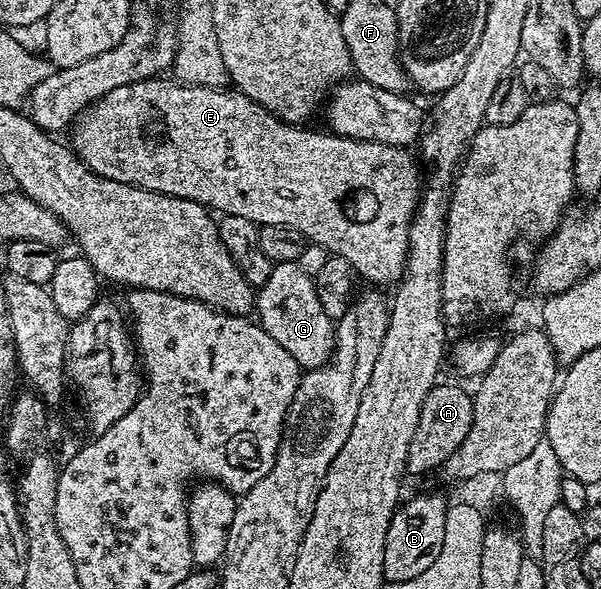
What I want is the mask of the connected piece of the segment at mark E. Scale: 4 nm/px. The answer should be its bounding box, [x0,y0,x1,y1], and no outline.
[70,76,424,286]

